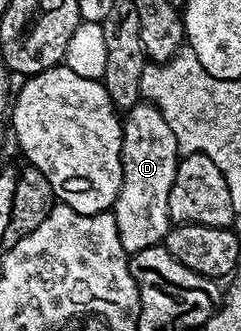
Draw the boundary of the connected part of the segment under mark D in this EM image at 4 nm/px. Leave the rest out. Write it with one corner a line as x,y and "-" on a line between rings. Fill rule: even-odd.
140,101
122,119
122,188
112,213
120,233
120,245
128,253
157,247
172,226
168,213
168,193
176,177
180,152
168,121
152,103

